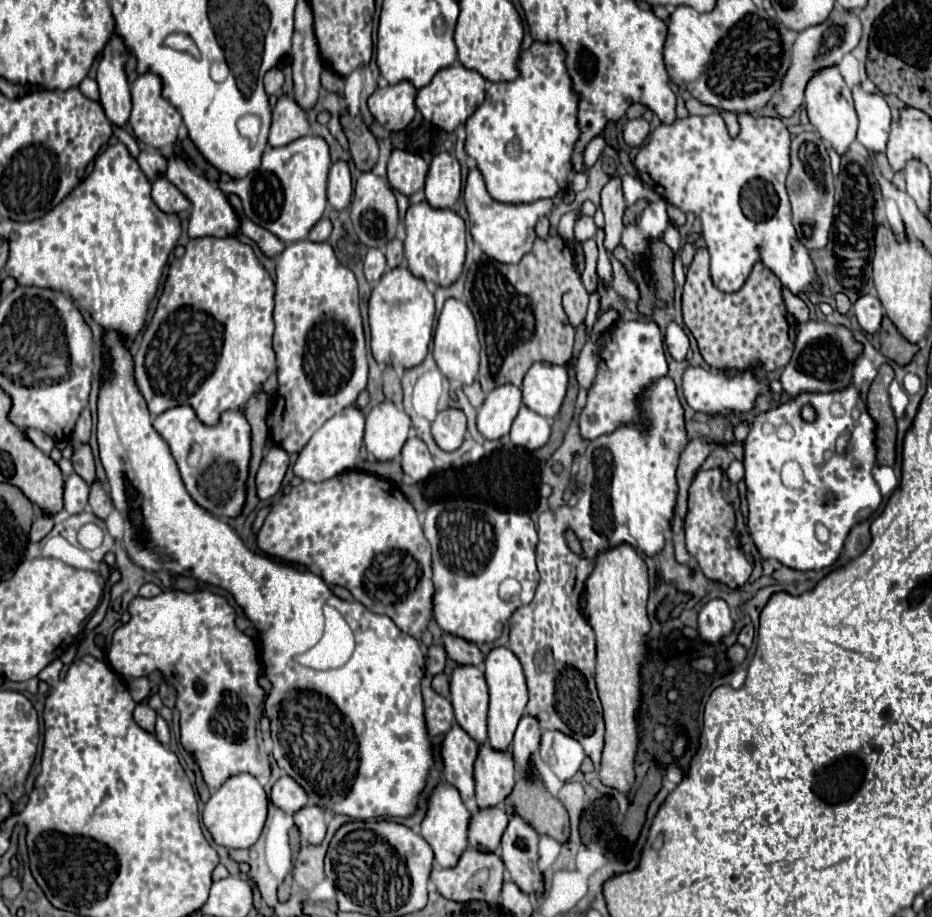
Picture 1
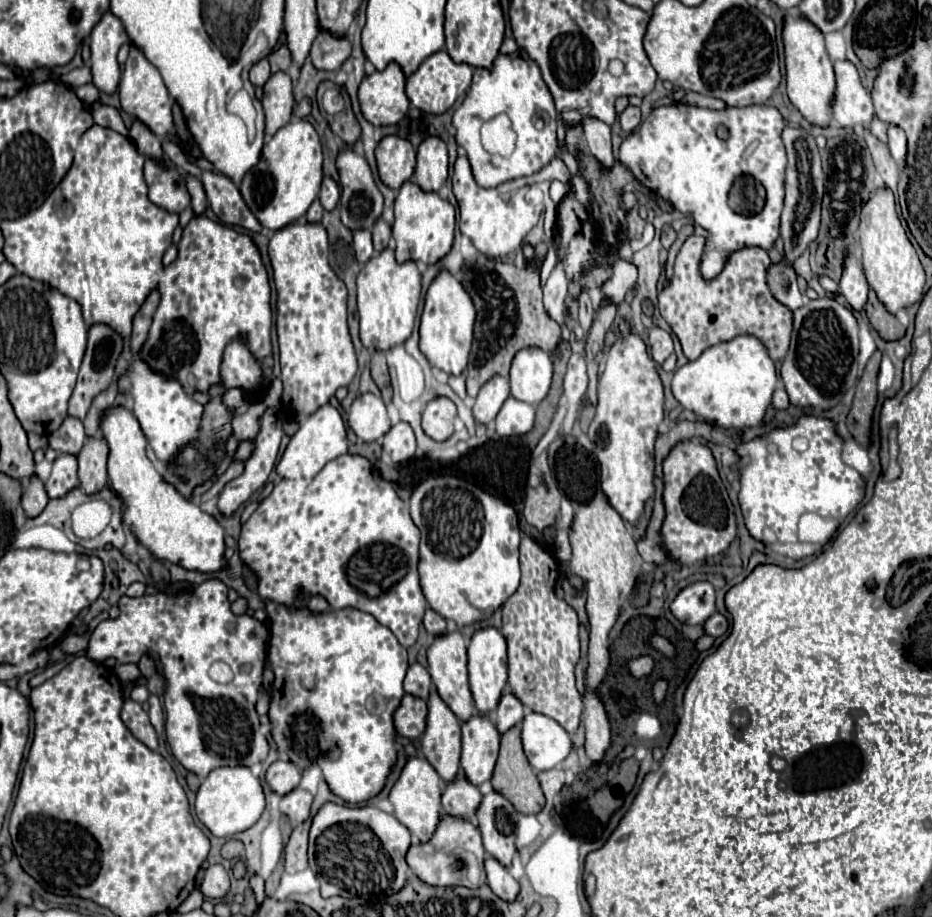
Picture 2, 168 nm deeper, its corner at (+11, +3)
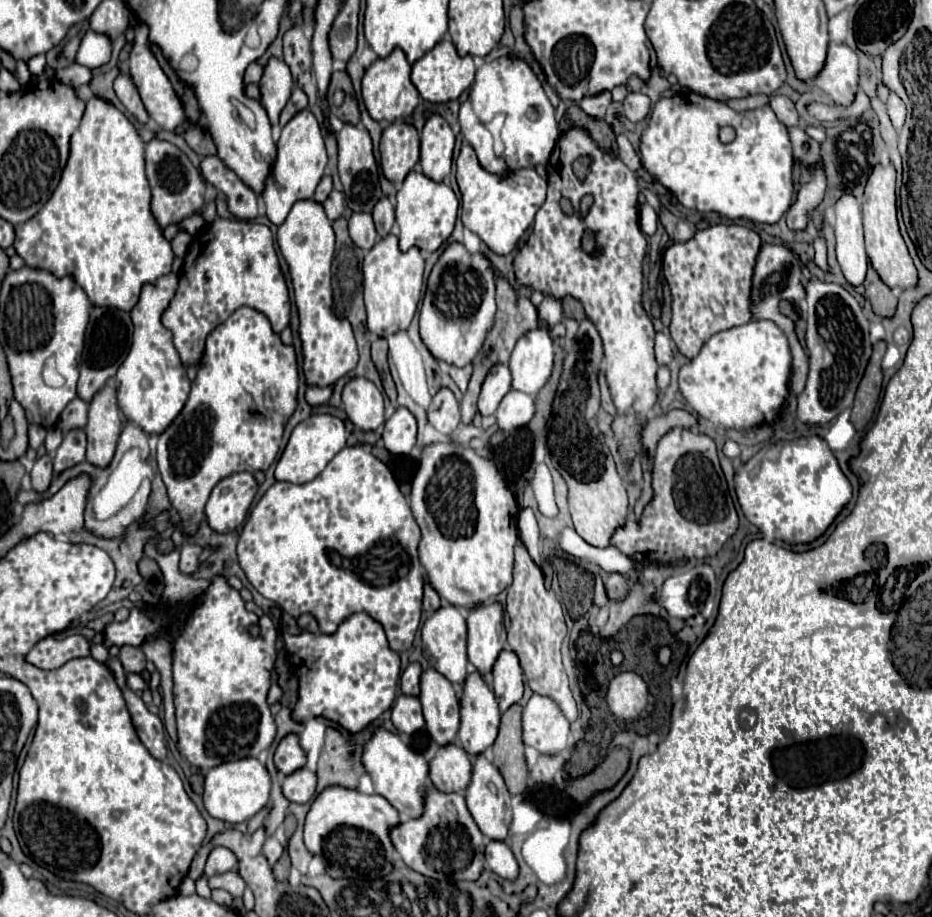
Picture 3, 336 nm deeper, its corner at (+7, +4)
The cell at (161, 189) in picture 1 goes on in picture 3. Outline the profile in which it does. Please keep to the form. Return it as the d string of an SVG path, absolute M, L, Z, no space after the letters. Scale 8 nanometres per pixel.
M152 138L146 144L146 176L152 190L150 210L160 228L166 228L168 224L178 224L204 206L204 180L198 168L178 146L166 140Z

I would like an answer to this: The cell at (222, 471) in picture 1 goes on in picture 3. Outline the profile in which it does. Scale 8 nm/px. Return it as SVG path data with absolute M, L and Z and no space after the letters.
M174 272L160 276L156 282L144 284L138 304L132 308L134 340L132 348L116 372L116 394L120 412L148 434L164 432L172 420L180 414L188 400L190 380L180 360L178 350L172 344L172 332L162 324L162 312L168 308L178 288L178 276Z

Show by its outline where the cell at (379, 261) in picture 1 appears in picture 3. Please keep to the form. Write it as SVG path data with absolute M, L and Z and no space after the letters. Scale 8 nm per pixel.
M354 212L348 220L348 232L362 250L370 250L376 244L376 228L370 212Z

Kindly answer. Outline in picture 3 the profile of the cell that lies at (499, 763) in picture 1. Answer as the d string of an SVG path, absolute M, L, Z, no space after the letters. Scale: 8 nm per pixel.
M474 670L466 676L462 684L462 700L460 700L460 728L458 728L458 742L460 746L470 754L476 756L484 752L488 746L494 744L496 734L498 734L498 724L500 724L500 710L498 710L498 700L486 682L486 678Z

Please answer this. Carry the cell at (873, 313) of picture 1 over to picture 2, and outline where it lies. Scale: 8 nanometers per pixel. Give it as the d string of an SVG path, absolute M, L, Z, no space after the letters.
M846 257L844 259L844 273L838 283L840 293L846 297L850 307L854 311L862 311L866 307L868 299L868 283L864 279L860 261L856 257Z

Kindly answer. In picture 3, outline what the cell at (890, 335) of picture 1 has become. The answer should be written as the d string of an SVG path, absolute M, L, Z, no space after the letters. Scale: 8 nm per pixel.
M868 264L868 272L866 272L866 280L864 280L864 294L872 304L872 310L880 316L892 316L896 310L896 296L894 292L880 280L880 276L876 274L876 270Z

